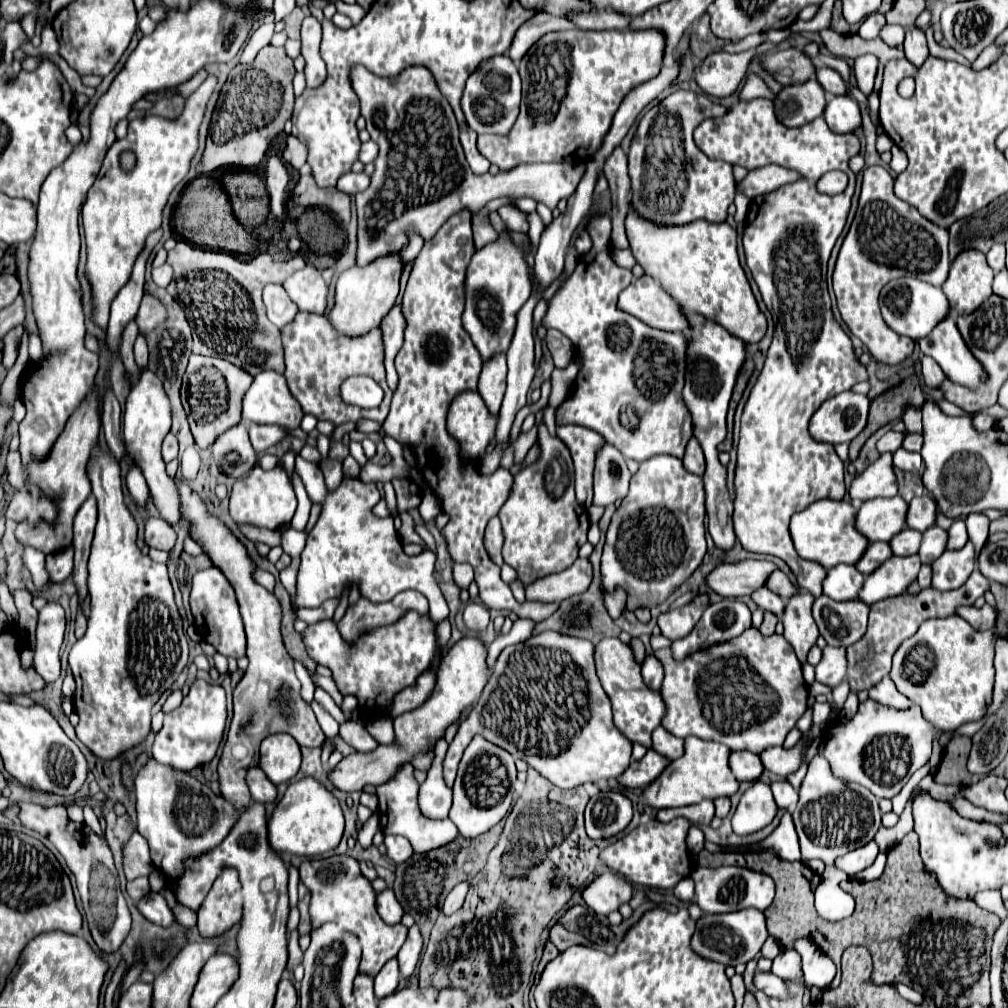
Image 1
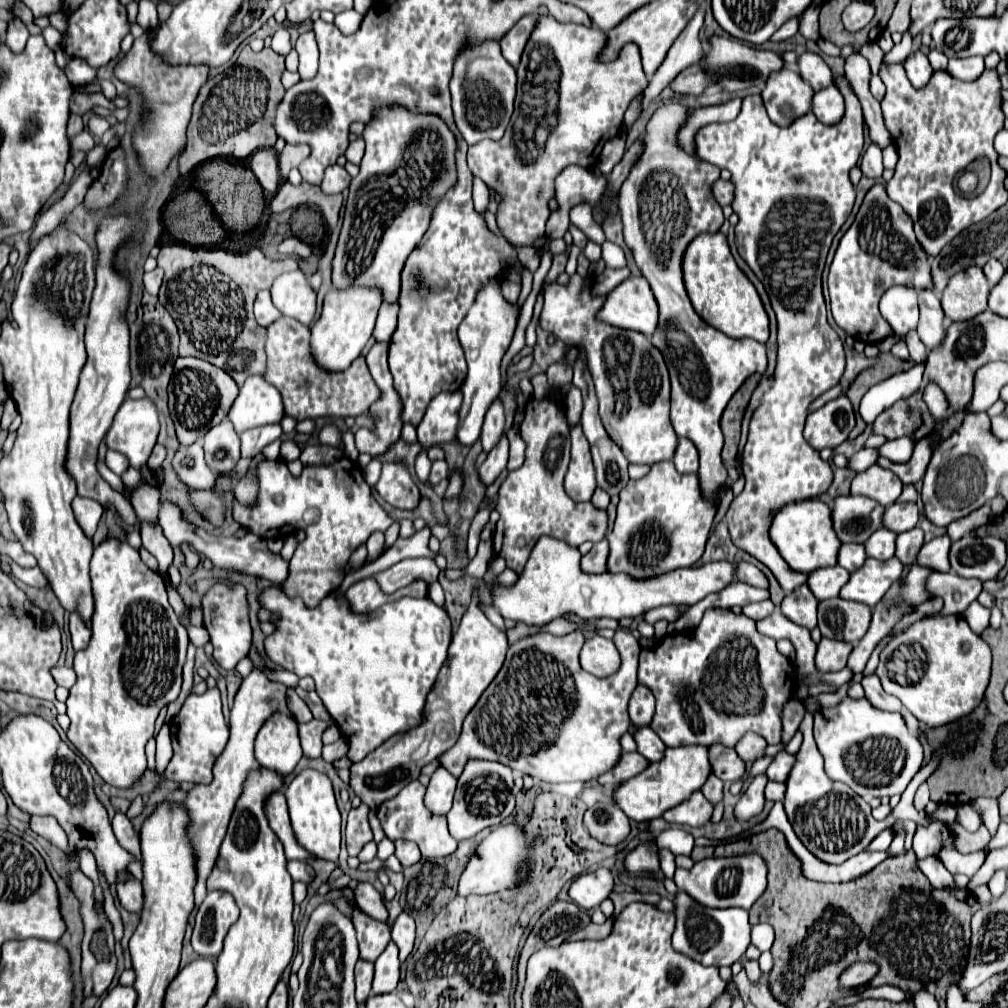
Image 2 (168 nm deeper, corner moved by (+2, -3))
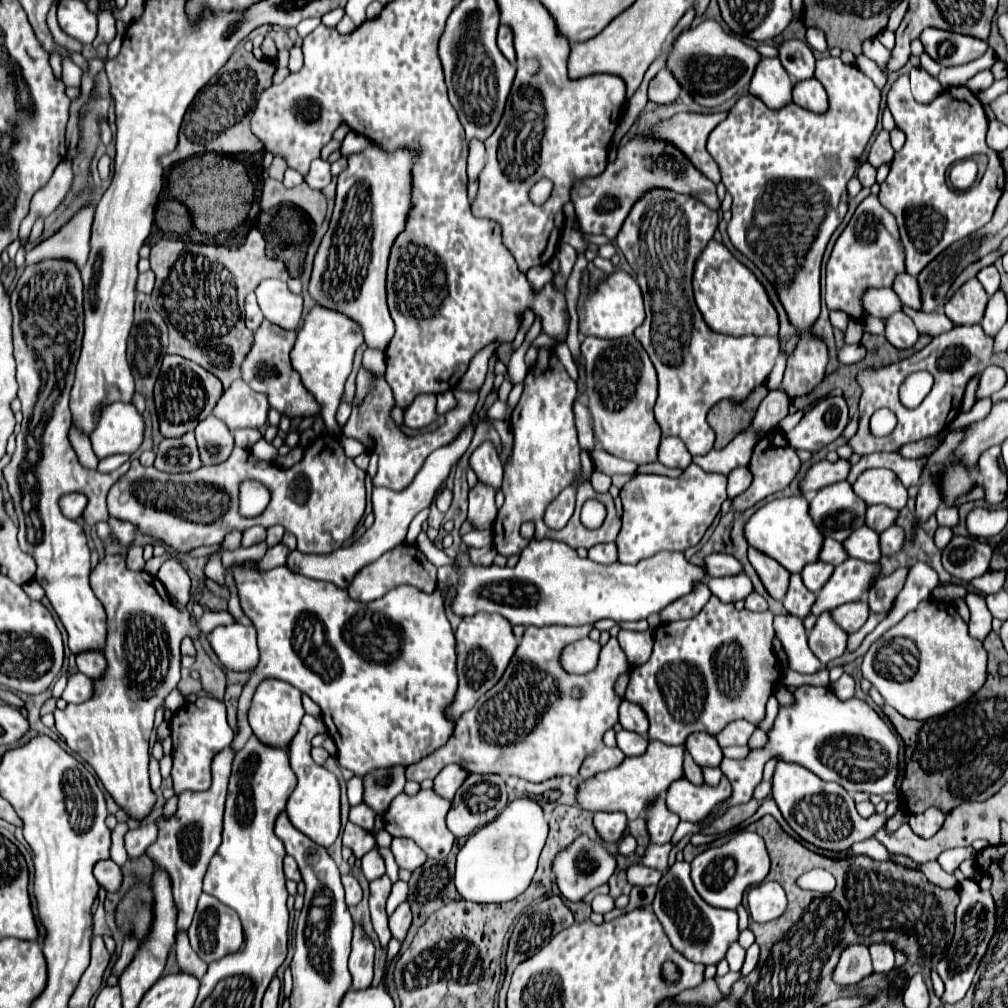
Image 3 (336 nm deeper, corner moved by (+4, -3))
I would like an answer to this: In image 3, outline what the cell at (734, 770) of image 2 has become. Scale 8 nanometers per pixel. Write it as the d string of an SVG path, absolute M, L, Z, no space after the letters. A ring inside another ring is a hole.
M693 733L685 741L693 761L701 767L719 767L723 761L723 751L717 743L717 739L709 733Z

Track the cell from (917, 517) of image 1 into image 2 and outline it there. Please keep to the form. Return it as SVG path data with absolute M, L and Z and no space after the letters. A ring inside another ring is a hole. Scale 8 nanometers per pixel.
M893 503L883 513L883 527L893 533L903 533L917 525L917 517L919 511L915 503Z

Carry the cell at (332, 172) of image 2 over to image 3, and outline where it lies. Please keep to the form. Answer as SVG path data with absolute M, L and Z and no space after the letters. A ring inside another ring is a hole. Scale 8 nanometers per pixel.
M315 159L311 163L311 169L309 169L305 181L307 181L307 185L311 189L321 191L323 187L327 187L331 183L331 165L327 161L323 161L323 159Z

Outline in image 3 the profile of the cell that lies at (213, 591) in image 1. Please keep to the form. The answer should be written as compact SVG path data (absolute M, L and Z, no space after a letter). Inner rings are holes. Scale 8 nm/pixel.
M241 623L229 627L215 627L207 637L219 663L229 671L247 671L257 665L259 649L255 641L255 629Z

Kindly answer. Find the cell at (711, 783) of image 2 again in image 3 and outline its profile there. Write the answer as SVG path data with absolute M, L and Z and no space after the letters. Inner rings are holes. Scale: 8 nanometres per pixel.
M689 753L685 755L685 777L693 783L693 785L703 785L703 769L689 757Z

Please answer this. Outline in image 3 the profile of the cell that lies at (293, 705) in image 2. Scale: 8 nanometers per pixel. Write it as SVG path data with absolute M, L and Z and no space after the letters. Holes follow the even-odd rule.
M305 715L301 719L299 733L291 741L291 769L297 775L297 787L287 801L287 817L289 817L289 821L293 823L295 829L305 833L317 845L331 847L335 843L337 835L339 835L339 829L341 829L341 821L339 821L339 781L331 771L313 763L313 759L309 755L311 739L317 733L325 733L323 721L311 717L311 715Z

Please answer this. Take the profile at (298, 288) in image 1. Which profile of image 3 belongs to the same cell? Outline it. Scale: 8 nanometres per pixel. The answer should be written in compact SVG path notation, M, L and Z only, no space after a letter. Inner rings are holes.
M267 279L257 287L259 307L271 323L283 329L297 329L303 315L303 297L295 295L285 281Z

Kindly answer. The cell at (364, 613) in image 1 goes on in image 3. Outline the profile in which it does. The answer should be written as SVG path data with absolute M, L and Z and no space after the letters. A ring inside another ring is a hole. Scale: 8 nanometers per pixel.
M397 545L395 549L387 551L385 555L381 555L375 563L367 565L365 569L361 569L355 579L349 585L349 597L353 597L353 601L361 601L361 603L369 603L369 601L377 601L381 599L385 593L389 593L389 589L395 589L399 585L413 585L425 593L431 593L437 587L437 569L431 565L431 561L419 551L417 545Z

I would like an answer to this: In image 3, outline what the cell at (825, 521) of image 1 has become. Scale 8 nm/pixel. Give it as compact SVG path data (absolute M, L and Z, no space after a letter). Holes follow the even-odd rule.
M803 495L773 499L771 503L763 505L747 521L745 537L749 545L779 561L789 573L799 573L807 563L817 561L823 547L823 535L817 529L817 525L813 525L809 517L809 501Z

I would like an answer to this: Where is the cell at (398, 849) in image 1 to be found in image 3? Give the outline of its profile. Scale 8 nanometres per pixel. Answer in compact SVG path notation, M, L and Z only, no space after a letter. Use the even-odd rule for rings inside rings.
M393 839L393 845L391 845L391 851L395 855L395 861L401 869L417 869L425 863L427 855L415 845L413 839Z

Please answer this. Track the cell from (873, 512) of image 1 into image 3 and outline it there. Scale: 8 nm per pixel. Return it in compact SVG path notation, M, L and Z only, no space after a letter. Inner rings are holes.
M847 481L827 485L809 503L811 517L825 537L845 541L855 529L865 525L867 503L861 501Z

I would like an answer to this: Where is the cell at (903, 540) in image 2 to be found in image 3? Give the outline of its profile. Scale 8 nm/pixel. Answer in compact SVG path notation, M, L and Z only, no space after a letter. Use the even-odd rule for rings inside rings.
M899 525L889 527L885 533L881 533L881 551L885 557L897 555L905 545L905 531Z

